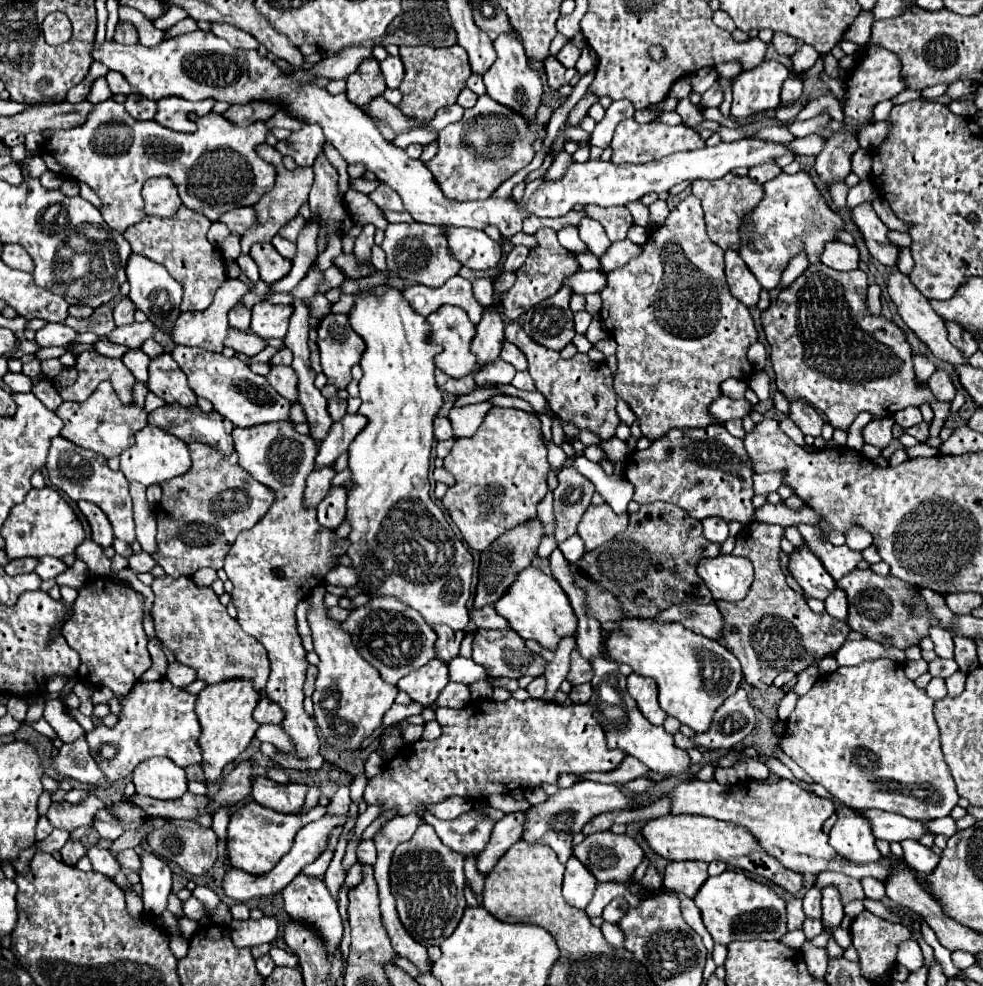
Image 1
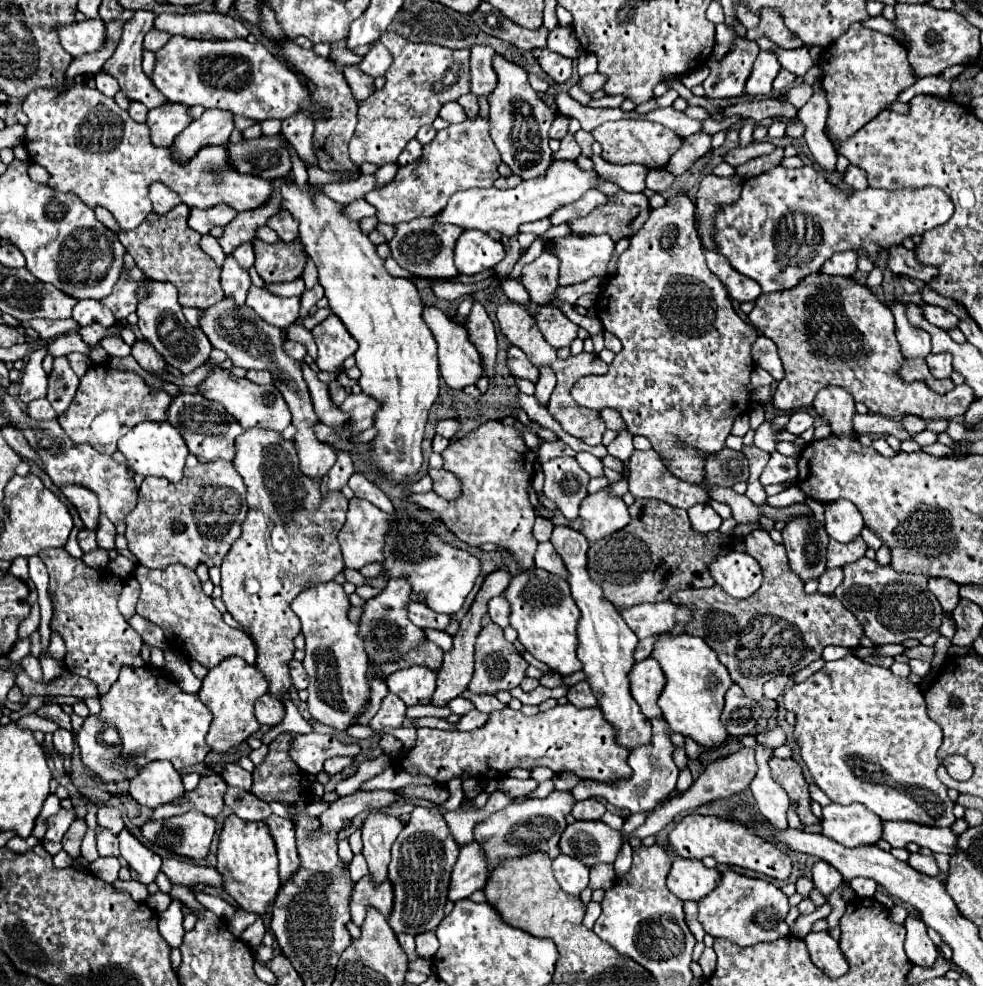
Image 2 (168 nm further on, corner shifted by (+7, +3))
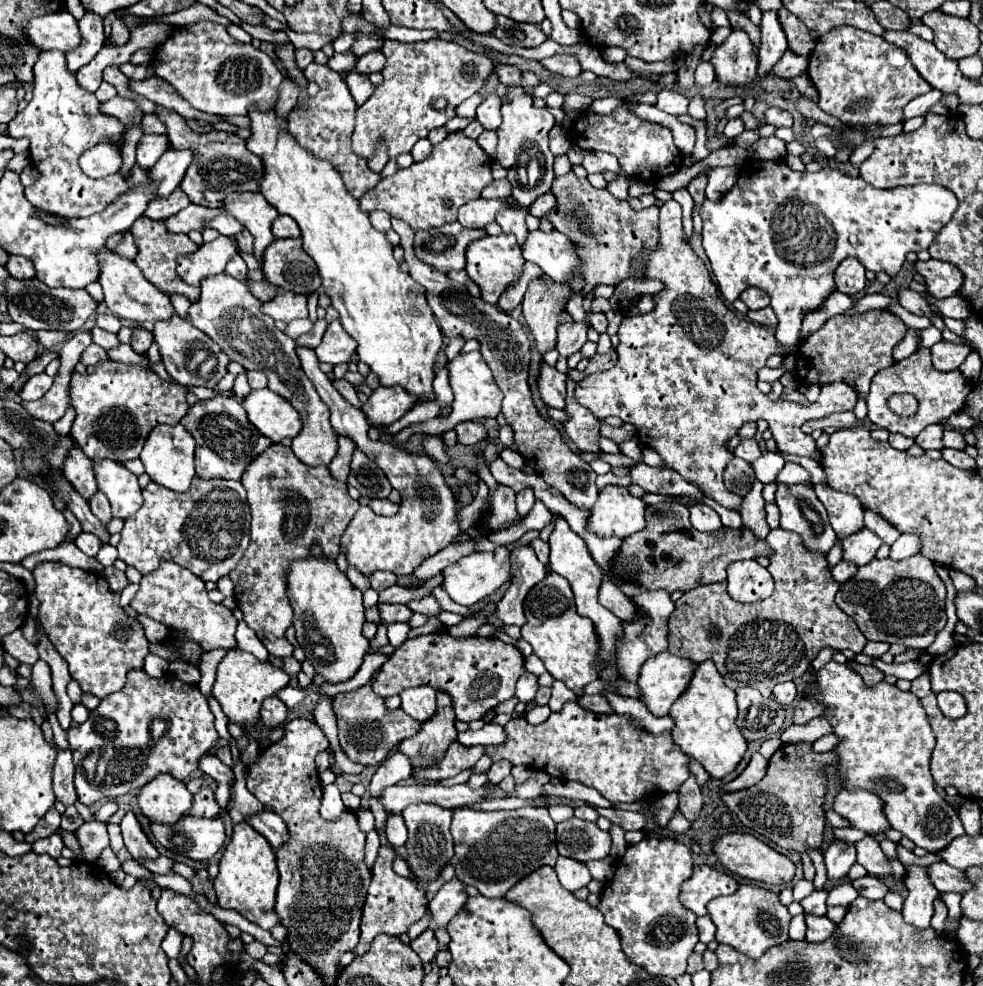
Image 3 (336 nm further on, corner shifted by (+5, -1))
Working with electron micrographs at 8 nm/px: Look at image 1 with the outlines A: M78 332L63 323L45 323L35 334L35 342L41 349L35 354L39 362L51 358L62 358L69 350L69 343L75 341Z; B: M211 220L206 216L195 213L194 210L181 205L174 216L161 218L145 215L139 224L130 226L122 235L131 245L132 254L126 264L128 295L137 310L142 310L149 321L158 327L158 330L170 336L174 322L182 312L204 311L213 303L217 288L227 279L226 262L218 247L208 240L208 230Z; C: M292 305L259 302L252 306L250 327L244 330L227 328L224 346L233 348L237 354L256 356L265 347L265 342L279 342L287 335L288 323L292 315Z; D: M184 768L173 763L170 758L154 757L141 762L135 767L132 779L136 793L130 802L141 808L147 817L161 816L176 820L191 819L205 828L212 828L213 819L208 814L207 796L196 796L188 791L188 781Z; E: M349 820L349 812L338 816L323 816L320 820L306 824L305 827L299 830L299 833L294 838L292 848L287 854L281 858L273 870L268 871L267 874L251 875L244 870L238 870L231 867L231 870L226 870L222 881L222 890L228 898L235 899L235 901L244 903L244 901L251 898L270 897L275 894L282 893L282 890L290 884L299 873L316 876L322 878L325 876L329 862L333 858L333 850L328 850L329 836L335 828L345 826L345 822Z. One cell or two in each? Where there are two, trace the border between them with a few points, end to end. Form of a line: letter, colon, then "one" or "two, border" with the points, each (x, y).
A: two, border (68, 343), (59, 346), (46, 346), (41, 349)
B: two, border (132, 253), (138, 253), (160, 264), (182, 287), (179, 303), (182, 311)
C: two, border (249, 327), (261, 337), (273, 338)
D: two, border (187, 791), (180, 797), (169, 800), (160, 800), (156, 797), (136, 793)
E: two, border (326, 848), (314, 860), (302, 872)

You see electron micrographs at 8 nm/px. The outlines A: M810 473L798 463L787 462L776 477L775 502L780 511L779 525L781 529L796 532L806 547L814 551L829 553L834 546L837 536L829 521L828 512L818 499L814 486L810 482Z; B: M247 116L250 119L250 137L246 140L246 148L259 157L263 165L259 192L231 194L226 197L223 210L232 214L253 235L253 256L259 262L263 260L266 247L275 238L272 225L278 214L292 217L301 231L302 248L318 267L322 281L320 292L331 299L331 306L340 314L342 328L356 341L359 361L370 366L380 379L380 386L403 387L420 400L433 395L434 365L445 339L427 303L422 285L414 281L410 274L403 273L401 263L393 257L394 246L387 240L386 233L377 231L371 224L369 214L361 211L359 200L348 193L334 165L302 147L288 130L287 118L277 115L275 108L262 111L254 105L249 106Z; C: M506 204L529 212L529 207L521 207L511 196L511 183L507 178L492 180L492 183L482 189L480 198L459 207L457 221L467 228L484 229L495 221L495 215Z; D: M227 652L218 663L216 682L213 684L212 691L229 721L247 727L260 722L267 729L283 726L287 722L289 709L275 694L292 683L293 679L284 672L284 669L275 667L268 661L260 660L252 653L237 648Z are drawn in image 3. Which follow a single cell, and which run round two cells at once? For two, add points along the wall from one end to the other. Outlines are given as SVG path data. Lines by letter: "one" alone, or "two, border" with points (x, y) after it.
A: two, border (776, 482), (793, 483), (810, 484)
B: two, border (258, 192), (268, 203), (279, 213)
C: two, border (510, 196), (506, 198), (481, 197)
D: two, border (274, 696), (268, 696), (260, 704), (259, 721)

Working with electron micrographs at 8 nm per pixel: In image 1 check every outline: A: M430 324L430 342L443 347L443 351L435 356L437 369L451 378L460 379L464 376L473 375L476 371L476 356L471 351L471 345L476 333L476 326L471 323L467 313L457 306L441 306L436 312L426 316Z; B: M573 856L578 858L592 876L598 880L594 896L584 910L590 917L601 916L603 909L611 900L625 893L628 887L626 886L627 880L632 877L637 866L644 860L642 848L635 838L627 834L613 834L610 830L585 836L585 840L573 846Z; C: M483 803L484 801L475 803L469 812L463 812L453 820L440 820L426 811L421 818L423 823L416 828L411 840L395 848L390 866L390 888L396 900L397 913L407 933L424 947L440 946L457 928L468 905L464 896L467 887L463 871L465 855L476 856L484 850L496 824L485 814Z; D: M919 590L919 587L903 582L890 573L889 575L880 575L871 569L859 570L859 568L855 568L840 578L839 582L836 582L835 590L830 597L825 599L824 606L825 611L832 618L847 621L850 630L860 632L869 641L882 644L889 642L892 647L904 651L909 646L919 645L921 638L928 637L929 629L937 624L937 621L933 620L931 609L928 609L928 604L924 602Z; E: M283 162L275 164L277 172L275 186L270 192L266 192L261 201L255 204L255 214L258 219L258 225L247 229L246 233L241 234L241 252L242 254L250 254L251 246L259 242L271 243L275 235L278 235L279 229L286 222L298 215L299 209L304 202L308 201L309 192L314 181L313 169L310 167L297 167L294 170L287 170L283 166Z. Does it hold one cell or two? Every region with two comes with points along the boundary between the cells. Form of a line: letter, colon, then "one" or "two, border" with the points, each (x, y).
A: one
B: two, border (598, 882), (613, 880), (625, 883)
C: two, border (423, 822), (428, 823), (446, 845), (464, 855)
D: two, border (836, 585), (840, 587), (846, 596), (847, 620)
E: one

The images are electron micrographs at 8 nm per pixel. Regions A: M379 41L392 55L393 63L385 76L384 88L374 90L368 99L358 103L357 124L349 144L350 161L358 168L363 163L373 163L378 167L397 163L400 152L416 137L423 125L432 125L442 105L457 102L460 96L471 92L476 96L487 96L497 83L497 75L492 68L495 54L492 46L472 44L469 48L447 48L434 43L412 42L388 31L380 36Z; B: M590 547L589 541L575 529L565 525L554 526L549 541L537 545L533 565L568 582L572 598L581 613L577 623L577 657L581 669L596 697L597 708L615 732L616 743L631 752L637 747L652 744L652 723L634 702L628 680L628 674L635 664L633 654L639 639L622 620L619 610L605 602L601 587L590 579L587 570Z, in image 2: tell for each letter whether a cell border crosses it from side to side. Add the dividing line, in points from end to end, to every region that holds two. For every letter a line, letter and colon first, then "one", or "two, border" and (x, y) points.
A: two, border (469, 48), (468, 82), (471, 91)
B: two, border (549, 540), (568, 572), (568, 581)

